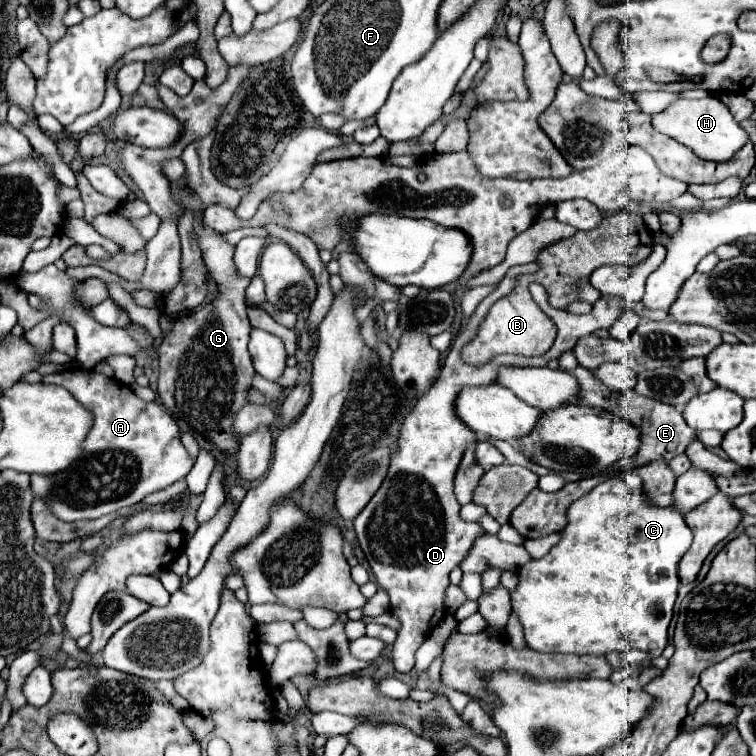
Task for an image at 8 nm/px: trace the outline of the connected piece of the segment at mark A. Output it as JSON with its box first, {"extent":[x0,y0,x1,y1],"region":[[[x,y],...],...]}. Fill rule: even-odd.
{"extent":[31,370,195,520],"region":[[[63,370],[57,374],[43,376],[45,384],[57,384],[67,388],[81,404],[85,404],[95,414],[95,424],[85,438],[85,452],[81,458],[77,458],[65,472],[59,472],[57,476],[37,476],[31,474],[31,488],[37,498],[45,498],[51,512],[61,520],[93,520],[101,518],[109,512],[115,512],[125,506],[133,506],[141,502],[147,494],[167,488],[169,484],[177,482],[179,478],[185,478],[189,470],[193,468],[195,460],[189,456],[185,446],[181,444],[179,426],[173,420],[173,416],[159,406],[157,402],[143,402],[133,394],[131,388],[125,384],[119,384],[113,378],[107,378],[95,370]]]}

